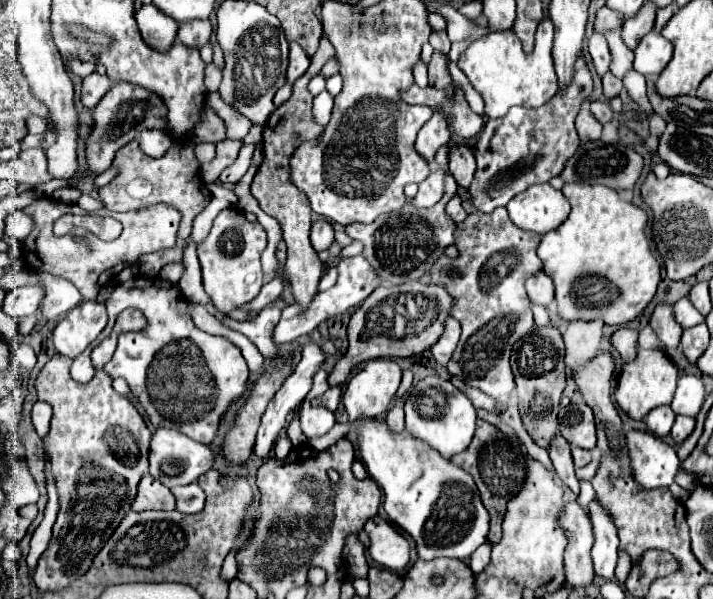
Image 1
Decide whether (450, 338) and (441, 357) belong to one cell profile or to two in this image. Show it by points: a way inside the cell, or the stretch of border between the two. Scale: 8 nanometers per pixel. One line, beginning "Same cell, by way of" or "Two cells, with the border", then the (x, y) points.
Same cell, by way of (438, 356)

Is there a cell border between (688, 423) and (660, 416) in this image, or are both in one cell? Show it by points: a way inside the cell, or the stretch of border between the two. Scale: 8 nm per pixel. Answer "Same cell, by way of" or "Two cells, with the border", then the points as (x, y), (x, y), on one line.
Two cells, with the border (670, 435), (671, 429), (673, 428), (675, 422), (676, 415)

